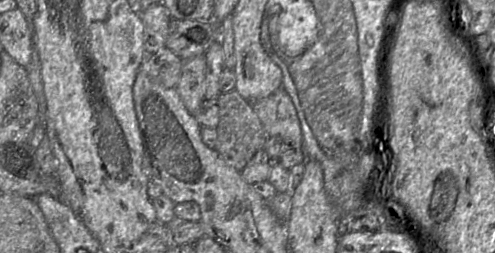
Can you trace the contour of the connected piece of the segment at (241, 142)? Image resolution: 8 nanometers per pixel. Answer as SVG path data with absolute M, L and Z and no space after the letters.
M283 87L252 102L244 99L236 90L221 93L216 104L219 107L219 123L215 128L218 136L214 150L239 172L259 150L264 150L277 160L288 151L302 149L302 130L297 111Z

